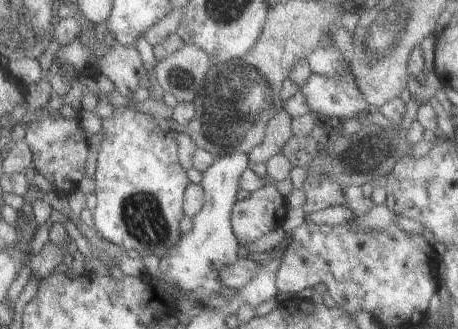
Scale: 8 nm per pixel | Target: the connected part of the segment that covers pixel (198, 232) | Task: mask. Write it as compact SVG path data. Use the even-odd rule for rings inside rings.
M232 151L214 157L214 162L201 172L199 185L203 190L203 204L191 218L190 230L181 233L176 244L170 248L170 252L166 252L159 260L159 278L161 282L165 282L165 286L160 286L160 290L164 294L170 294L177 301L179 296L201 305L205 298L216 297L220 294L222 289L222 284L218 280L220 268L226 264L232 264L238 258L239 244L232 232L229 218L232 205L236 202L238 177L249 166L247 154Z

